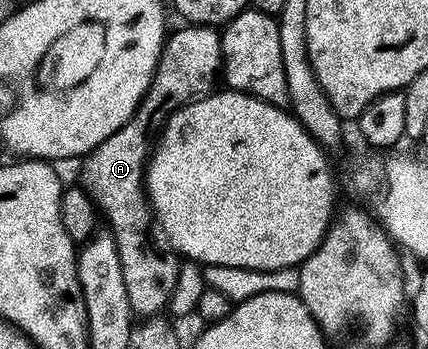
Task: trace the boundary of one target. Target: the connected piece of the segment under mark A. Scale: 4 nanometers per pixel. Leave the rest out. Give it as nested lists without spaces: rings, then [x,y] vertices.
[[[181,24],[174,34],[172,31],[166,37],[151,84],[131,120],[127,120],[119,132],[111,132],[111,136],[107,136],[107,140],[103,140],[103,144],[96,146],[90,154],[84,155],[80,163],[80,181],[85,191],[93,197],[100,217],[109,221],[107,230],[113,235],[115,248],[119,252],[123,284],[127,284],[127,300],[134,315],[141,320],[164,311],[161,309],[172,300],[177,290],[183,265],[177,251],[161,230],[153,207],[149,205],[149,195],[145,193],[145,168],[151,153],[149,133],[153,125],[155,130],[159,119],[166,112],[214,93],[216,86],[213,85],[217,80],[219,82],[221,73],[221,34],[218,29],[213,26]]]

